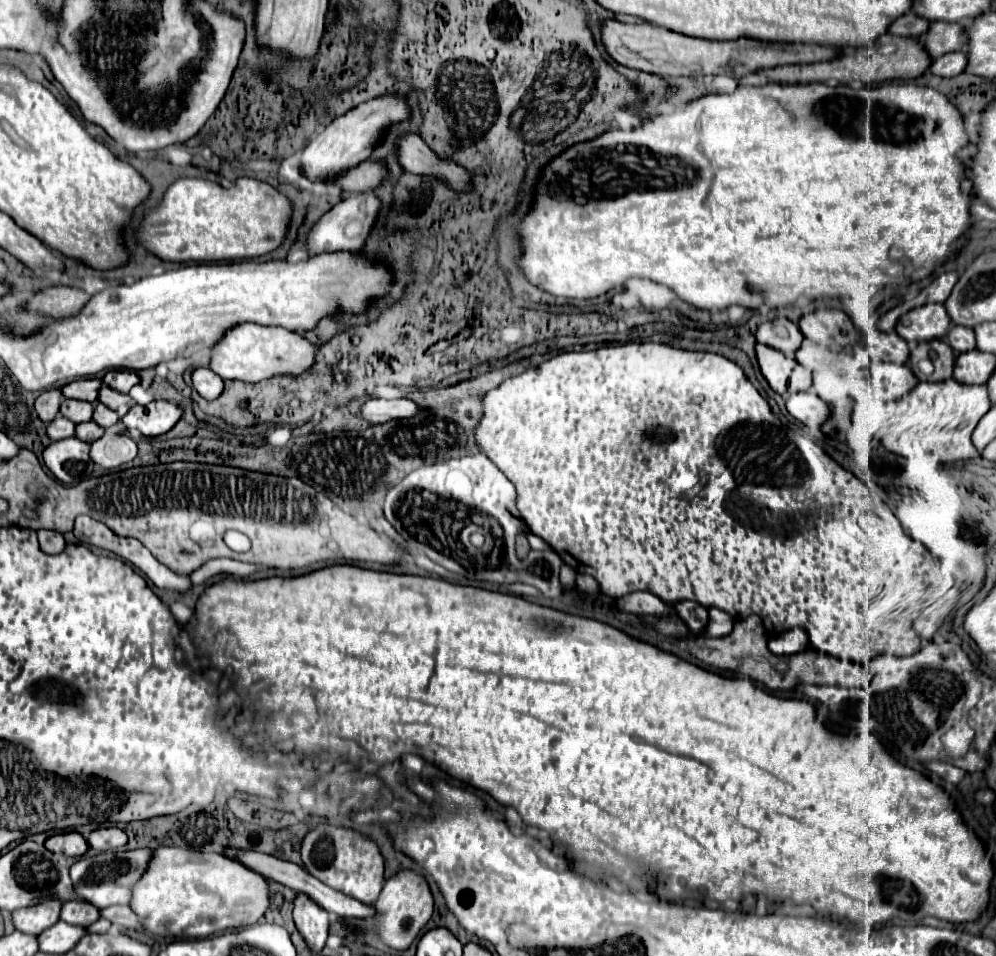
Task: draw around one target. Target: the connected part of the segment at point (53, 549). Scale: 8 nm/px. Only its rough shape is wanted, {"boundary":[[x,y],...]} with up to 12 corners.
{"boundary":[[40,529],[40,549],[54,555],[66,547],[58,531]]}

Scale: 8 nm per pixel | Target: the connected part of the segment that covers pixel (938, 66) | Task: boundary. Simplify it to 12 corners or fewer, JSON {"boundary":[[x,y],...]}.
{"boundary":[[952,51],[936,57],[928,71],[938,77],[960,75],[966,55]]}

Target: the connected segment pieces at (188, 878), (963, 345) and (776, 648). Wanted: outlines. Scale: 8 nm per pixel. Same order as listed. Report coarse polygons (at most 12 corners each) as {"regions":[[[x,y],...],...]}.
{"regions":[[[152,851],[132,885],[140,929],[198,939],[256,923],[262,875],[236,859]],[[952,325],[946,335],[956,353],[976,349],[974,331],[964,325]],[[788,629],[768,641],[774,655],[792,655],[808,647],[804,629]]]}

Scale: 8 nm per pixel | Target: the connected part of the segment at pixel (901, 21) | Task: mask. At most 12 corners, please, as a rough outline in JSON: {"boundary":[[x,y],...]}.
{"boundary":[[906,13],[892,21],[888,33],[918,37],[928,21]]}

